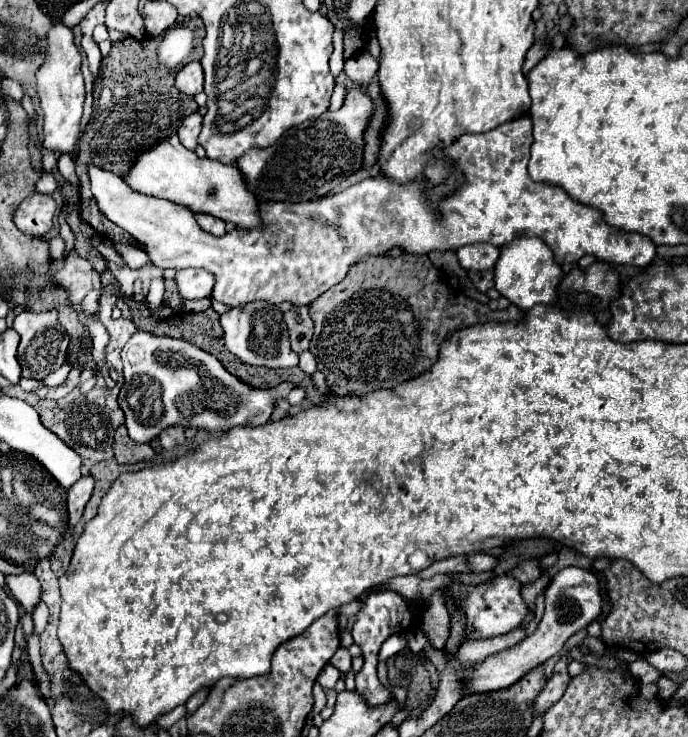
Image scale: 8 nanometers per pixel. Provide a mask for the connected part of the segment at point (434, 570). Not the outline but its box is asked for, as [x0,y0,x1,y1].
[418,557,468,579]

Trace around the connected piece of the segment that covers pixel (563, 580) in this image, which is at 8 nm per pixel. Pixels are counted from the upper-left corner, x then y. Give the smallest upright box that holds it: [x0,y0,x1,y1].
[456,567,602,697]

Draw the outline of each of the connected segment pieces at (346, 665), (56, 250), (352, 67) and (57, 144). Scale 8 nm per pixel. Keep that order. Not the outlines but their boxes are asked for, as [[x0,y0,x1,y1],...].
[[330,647,352,673],[50,237,68,259],[344,51,378,87],[36,25,84,153]]

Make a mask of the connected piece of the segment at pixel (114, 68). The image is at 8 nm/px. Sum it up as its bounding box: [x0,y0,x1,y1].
[76,37,198,249]

